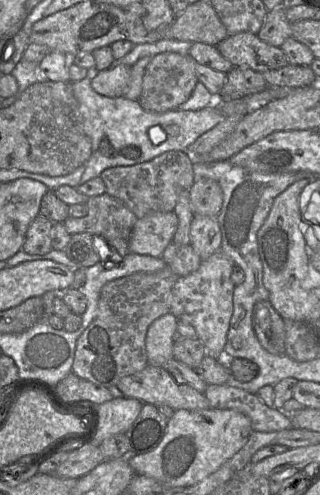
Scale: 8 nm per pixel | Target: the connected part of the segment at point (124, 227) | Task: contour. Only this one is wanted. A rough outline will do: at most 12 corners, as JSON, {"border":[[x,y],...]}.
{"border":[[88,197],[87,214],[63,223],[70,235],[101,235],[124,257],[138,217],[120,199]]}

